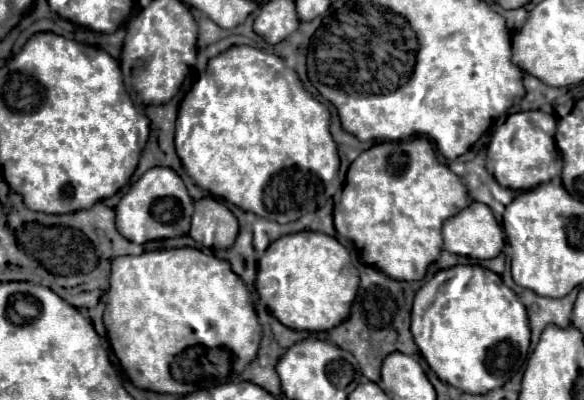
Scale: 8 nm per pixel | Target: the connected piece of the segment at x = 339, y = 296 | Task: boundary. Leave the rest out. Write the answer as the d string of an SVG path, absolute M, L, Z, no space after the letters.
M297 232L297 234L281 236L281 240L275 240L267 248L267 252L259 260L255 286L261 302L271 310L271 314L283 326L291 330L305 330L305 332L327 332L349 316L351 302L355 300L359 288L359 272L351 264L345 246L341 246L335 238L321 232Z

